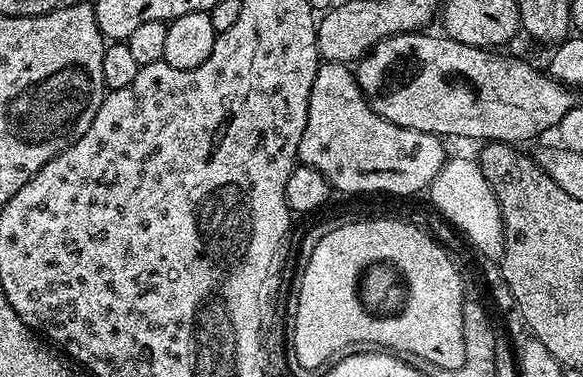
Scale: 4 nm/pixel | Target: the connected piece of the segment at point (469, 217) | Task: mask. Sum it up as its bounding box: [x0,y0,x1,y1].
[427,156,503,259]

